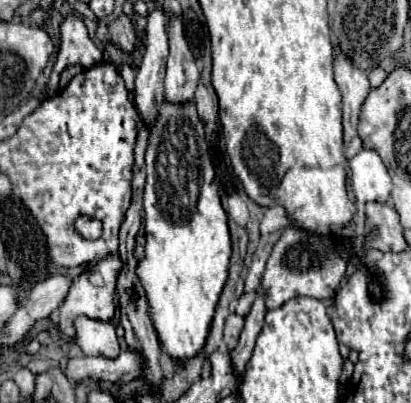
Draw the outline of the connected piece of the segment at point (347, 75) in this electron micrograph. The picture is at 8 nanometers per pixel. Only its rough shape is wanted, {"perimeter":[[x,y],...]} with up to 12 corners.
{"perimeter":[[343,54],[335,82],[343,96],[343,142],[357,136],[369,80]]}

